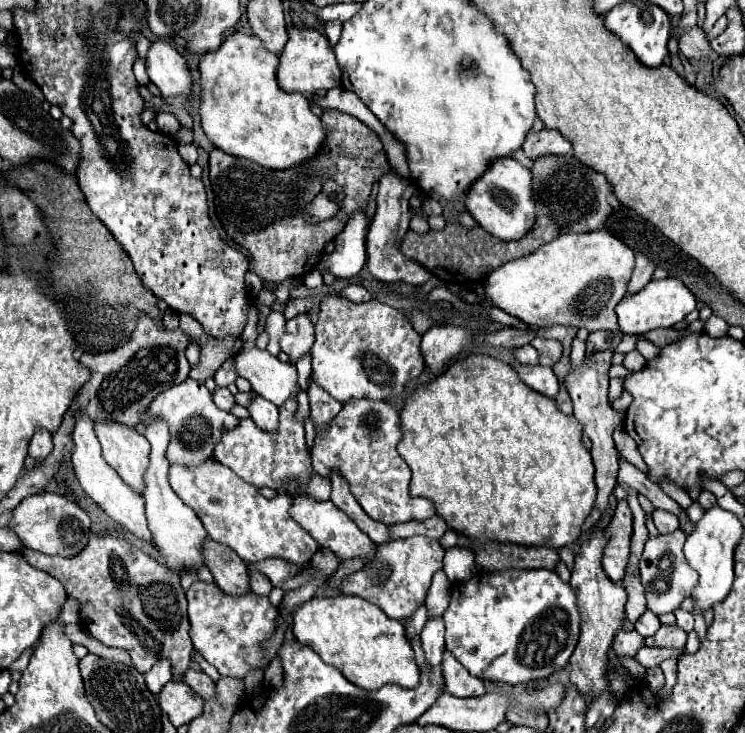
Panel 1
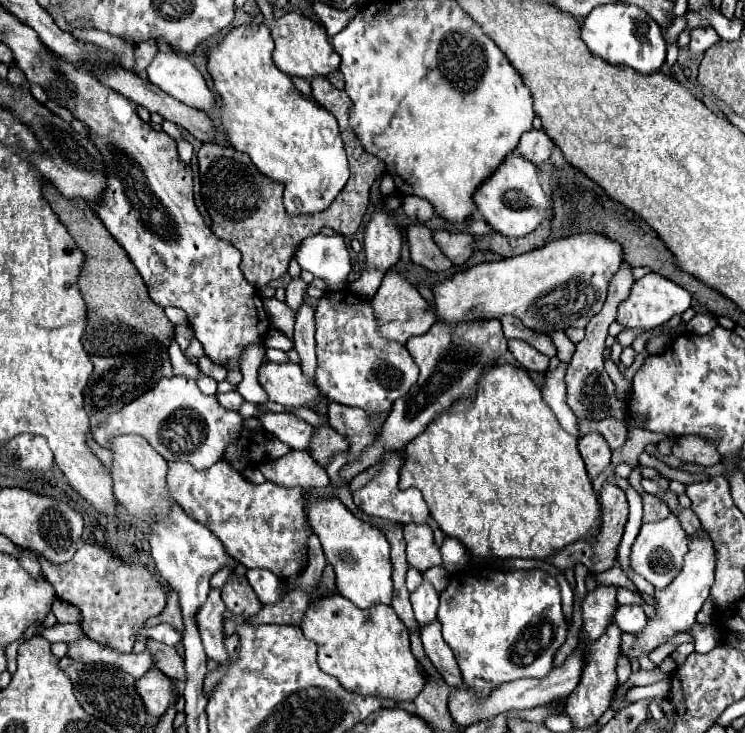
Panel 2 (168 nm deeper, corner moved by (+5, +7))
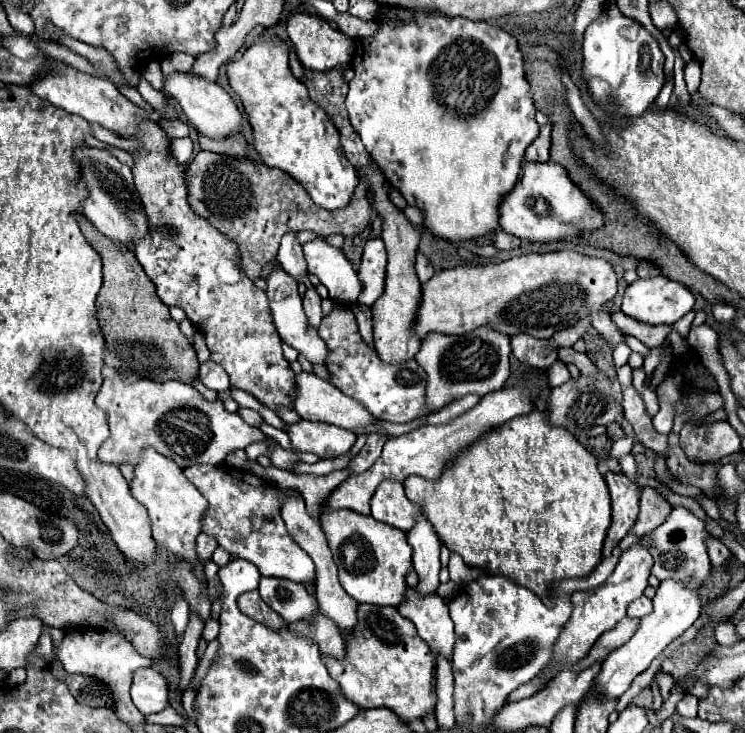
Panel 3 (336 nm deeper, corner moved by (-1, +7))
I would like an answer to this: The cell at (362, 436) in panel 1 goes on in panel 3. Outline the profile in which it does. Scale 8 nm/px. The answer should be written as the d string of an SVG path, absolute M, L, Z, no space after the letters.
M395 480L381 482L371 498L371 516L403 532L407 532L421 514L421 506L409 502L403 492L403 484Z

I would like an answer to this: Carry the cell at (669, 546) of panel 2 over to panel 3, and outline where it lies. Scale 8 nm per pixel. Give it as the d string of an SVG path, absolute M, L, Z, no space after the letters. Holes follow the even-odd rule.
M675 506L669 518L659 528L655 528L649 534L649 538L653 540L653 548L651 548L653 560L655 560L651 568L653 576L657 576L659 580L677 580L677 582L687 582L693 578L695 582L705 584L705 580L711 574L711 562L705 550L705 538L709 538L709 534L705 530L703 520L693 516L687 508ZM657 550L663 554L657 554Z

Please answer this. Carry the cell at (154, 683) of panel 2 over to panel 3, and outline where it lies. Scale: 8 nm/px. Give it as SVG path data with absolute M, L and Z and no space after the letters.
M141 668L133 674L131 698L141 714L161 712L169 704L167 696L169 696L169 688L165 678L153 668Z

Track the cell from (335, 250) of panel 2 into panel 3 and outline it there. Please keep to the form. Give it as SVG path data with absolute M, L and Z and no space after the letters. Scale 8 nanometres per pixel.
M323 238L303 244L307 272L315 274L321 284L327 286L331 300L337 304L353 304L361 292L361 282L351 266L351 262L343 256L341 250L329 246Z

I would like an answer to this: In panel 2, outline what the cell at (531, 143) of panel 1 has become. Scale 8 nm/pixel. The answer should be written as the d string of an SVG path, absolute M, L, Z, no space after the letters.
M529 130L521 136L517 150L533 164L539 164L551 156L555 142L545 134L545 130Z

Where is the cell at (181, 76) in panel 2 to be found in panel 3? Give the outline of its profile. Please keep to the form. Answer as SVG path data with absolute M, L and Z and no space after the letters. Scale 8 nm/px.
M175 72L169 78L165 78L163 90L179 102L179 106L185 112L189 124L199 134L217 140L217 138L229 138L231 134L241 132L241 112L239 112L237 104L233 102L233 98L219 84L207 82L205 78L199 78L199 76L189 76L189 74L183 74L183 72Z

